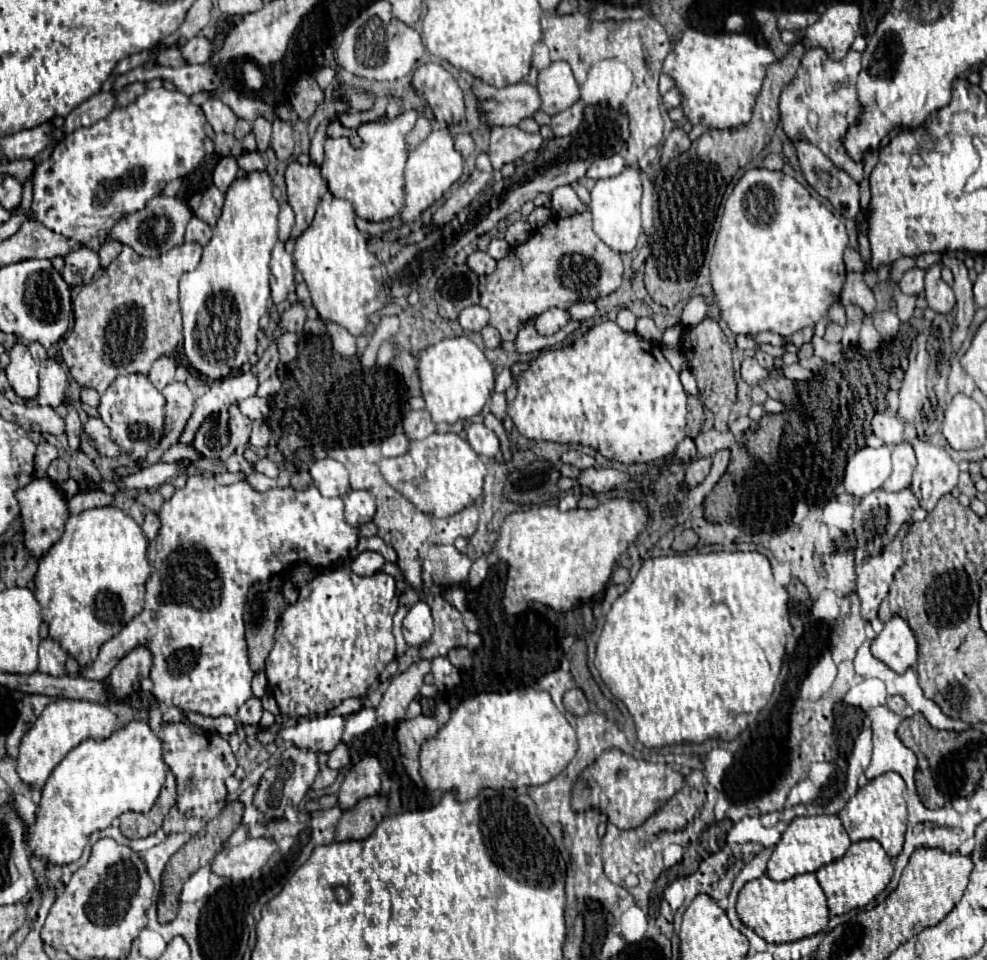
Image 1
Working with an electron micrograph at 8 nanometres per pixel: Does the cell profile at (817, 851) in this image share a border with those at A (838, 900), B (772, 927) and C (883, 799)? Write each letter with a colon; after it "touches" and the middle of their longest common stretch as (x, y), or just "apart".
A: touches (833, 860)
B: touches (788, 878)
C: touches (844, 828)

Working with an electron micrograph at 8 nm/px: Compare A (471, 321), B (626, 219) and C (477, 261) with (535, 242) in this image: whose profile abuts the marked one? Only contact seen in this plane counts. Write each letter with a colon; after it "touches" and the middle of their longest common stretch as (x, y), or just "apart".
A: touches (486, 311)
B: touches (599, 236)
C: touches (492, 272)

